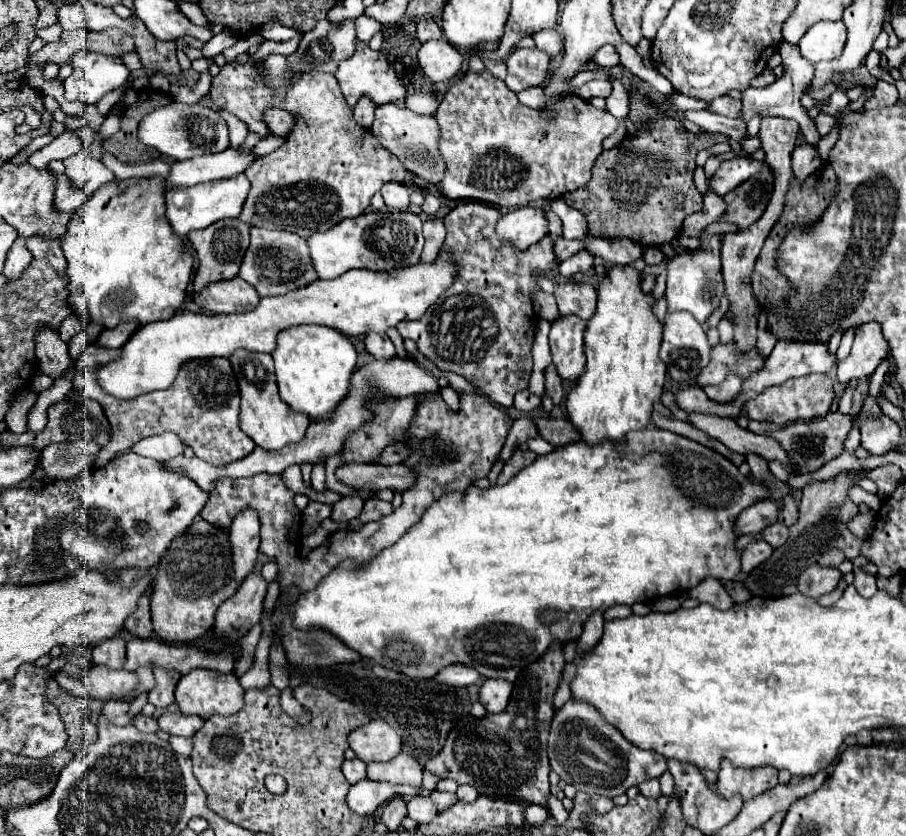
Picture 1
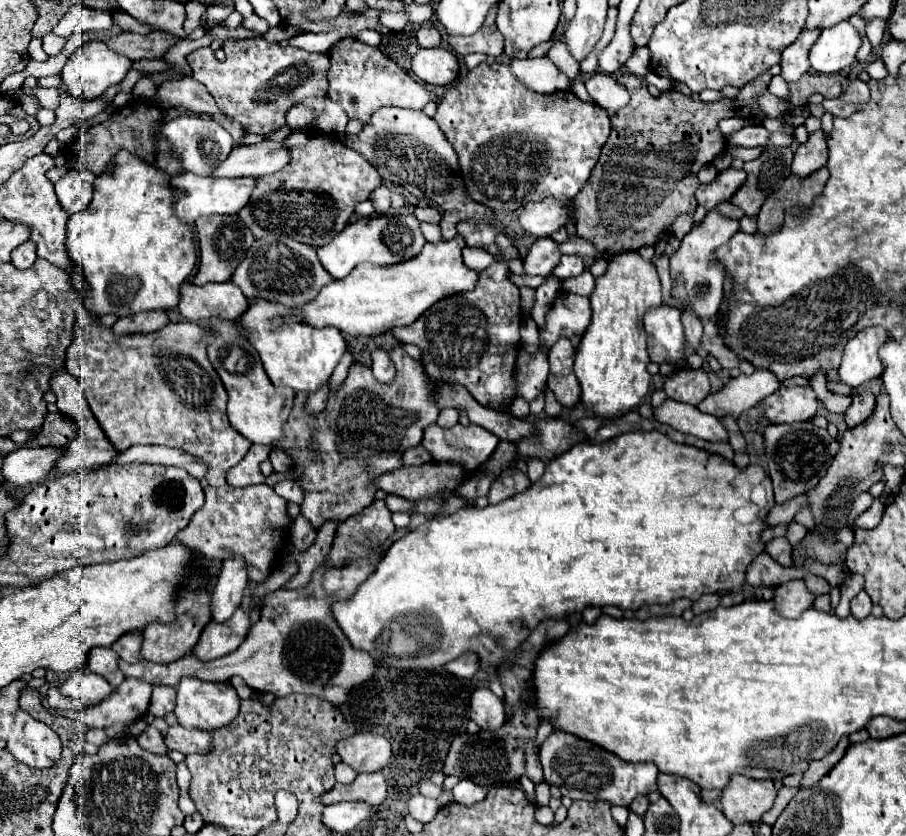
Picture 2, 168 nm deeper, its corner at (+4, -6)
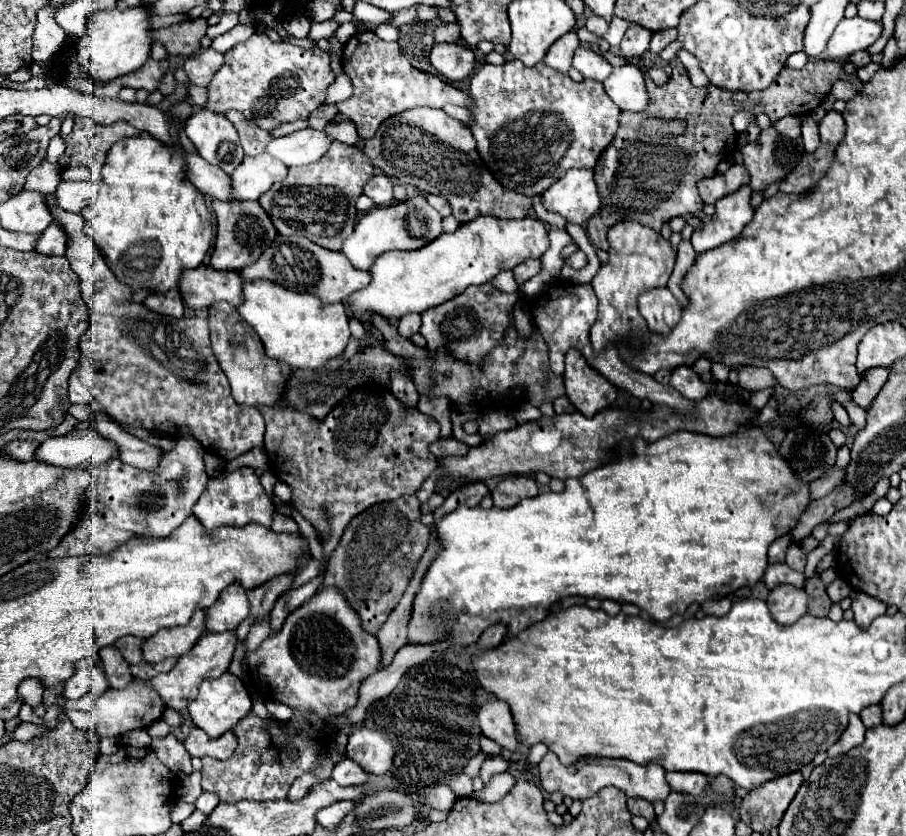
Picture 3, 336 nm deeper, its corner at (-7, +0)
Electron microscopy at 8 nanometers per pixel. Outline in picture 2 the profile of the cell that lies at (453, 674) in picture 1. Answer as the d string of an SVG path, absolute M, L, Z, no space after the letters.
M467 654L467 656L461 656L459 660L445 664L445 670L457 678L471 680L475 676L475 672L479 670L479 662L475 660L475 654Z

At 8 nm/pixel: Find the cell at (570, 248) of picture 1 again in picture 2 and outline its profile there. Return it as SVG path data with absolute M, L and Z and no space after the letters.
M537 238L523 260L523 268L529 276L535 276L535 274L549 276L553 268L559 264L559 260L561 260L559 244L553 242L551 238Z

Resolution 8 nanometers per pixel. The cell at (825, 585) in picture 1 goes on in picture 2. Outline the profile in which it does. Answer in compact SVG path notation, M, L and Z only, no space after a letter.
M791 580L785 584L779 584L775 588L775 604L781 616L789 618L799 618L807 608L813 606L815 594L807 590L805 580Z

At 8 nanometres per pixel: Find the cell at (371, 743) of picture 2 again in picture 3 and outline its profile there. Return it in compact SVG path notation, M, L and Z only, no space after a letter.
M356 726L350 730L346 756L368 774L384 774L392 766L394 750L380 732L366 726Z

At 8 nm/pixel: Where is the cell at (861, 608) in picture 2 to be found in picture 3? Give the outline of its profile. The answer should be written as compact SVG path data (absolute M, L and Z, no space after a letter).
M854 590L854 592L850 594L850 600L852 600L854 622L856 622L860 628L868 628L876 616L886 614L886 604L882 604L880 600L870 598L870 596L866 596L866 594L858 592L858 590Z

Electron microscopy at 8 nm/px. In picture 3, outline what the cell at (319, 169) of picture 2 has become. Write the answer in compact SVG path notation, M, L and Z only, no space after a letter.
M334 140L330 150L318 162L290 168L286 180L276 182L266 194L260 196L258 202L270 214L282 236L306 236L318 246L340 252L344 240L354 230L354 204L370 176L374 176L374 168L370 166L366 154L362 154L356 146L346 146Z

